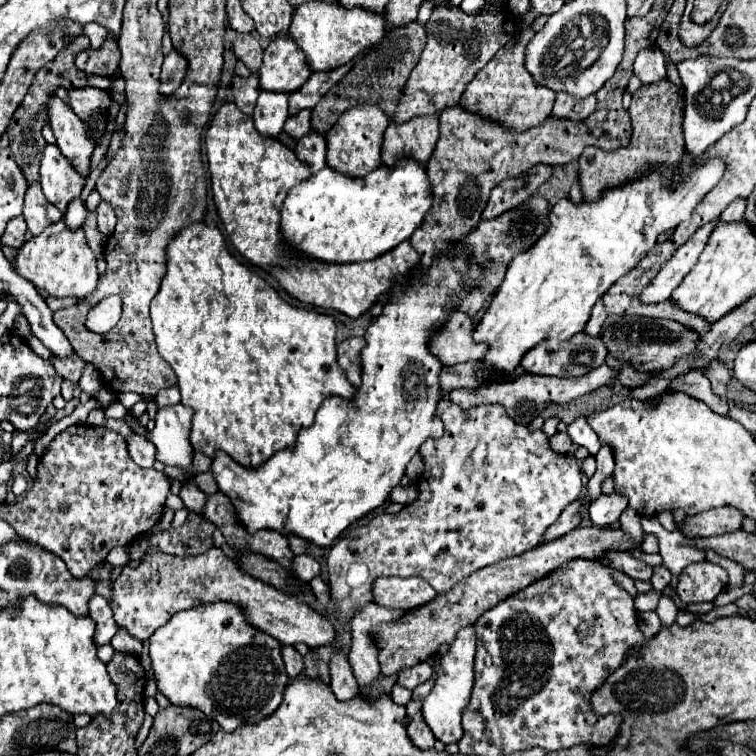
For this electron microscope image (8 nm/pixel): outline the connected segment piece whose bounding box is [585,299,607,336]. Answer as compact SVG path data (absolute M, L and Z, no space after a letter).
M599 299L599 302L595 304L595 308L593 308L593 314L589 318L589 324L585 326L585 332L589 332L591 336L597 336L601 332L601 326L603 326L605 318L607 318L607 312L605 312L602 300Z

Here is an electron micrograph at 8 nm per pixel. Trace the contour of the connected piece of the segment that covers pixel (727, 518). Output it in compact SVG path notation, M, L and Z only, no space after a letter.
M729 506L705 510L695 516L687 516L683 534L689 538L697 538L697 536L719 536L719 534L735 532L741 528L743 518L745 516L741 516L737 508L729 508Z

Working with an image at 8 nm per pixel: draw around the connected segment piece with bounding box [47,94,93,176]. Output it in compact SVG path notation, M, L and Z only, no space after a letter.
M55 94L47 100L47 112L53 134L57 138L57 146L77 168L77 172L85 176L89 170L89 158L93 154L93 142L87 138L81 118Z

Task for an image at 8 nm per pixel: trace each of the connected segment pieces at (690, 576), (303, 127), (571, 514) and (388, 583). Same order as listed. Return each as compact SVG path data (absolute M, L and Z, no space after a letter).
M695 562L683 568L677 578L677 594L683 604L703 604L727 586L727 572L713 562Z
M301 110L297 116L289 116L285 122L285 132L291 134L293 138L301 138L311 130L311 112Z
M573 502L569 504L569 508L565 508L565 512L561 512L561 516L557 518L555 524L551 524L547 530L545 530L545 536L541 540L541 544L549 542L549 540L557 540L561 538L563 534L575 530L579 524L581 524L581 502Z
M377 578L373 584L373 602L393 610L415 610L429 600L433 600L437 592L431 588L427 580L421 578Z

